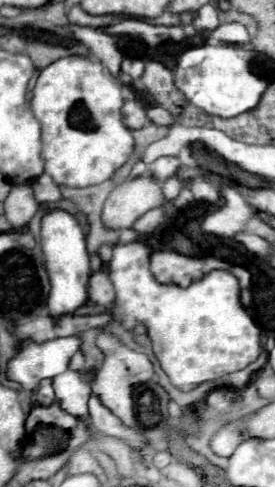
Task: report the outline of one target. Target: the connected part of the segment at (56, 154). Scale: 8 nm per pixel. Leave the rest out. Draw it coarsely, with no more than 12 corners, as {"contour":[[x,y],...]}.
{"contour":[[64,57],[30,101],[44,171],[108,181],[134,149],[122,87],[102,63]]}

